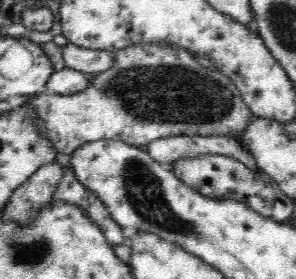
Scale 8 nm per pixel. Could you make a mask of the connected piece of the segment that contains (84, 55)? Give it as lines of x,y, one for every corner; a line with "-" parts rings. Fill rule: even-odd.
71,43
62,47
62,55
65,67
73,68
89,76
103,72
116,63
113,52
79,48

